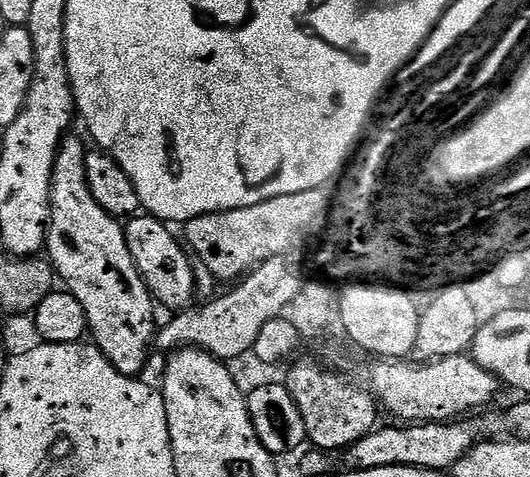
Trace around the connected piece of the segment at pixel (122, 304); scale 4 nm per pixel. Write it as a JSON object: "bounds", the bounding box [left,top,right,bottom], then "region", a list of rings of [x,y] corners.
{"bounds":[46,136,158,377],"region":[[[71,136],[63,141],[60,155],[56,159],[56,170],[52,176],[52,218],[46,248],[47,251],[52,251],[51,263],[59,271],[61,268],[66,275],[81,280],[86,287],[96,291],[96,304],[100,307],[100,325],[97,328],[95,325],[94,328],[95,343],[118,371],[127,376],[139,377],[144,363],[148,360],[148,347],[150,349],[153,347],[158,335],[158,323],[156,324],[158,300],[138,270],[134,254],[128,245],[125,225],[117,217],[110,215],[94,198],[92,186],[88,182],[89,149],[84,148],[83,142],[78,137]]]}

